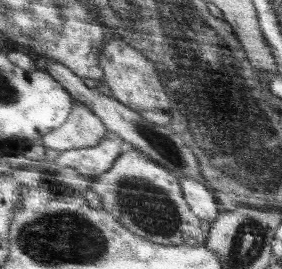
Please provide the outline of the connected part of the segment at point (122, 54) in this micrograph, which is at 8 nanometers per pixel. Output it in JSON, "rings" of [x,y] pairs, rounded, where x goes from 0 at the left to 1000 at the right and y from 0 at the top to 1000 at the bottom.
{"rings":[[[440,149],[372,160],[355,216],[358,249],[369,257],[365,312],[397,361],[500,420],[518,446],[543,450],[546,461],[596,465],[610,431],[610,379],[550,242],[511,208],[511,197],[489,193]]]}

